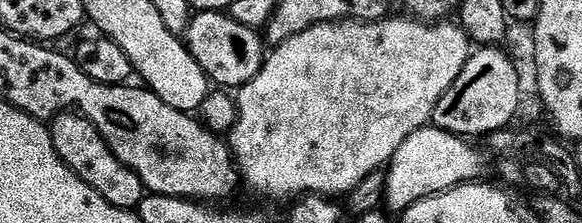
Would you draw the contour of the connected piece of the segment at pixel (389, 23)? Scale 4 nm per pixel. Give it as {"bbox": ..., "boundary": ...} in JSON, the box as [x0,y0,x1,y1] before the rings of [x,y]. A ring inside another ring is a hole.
{"bbox":[228,16,472,200],"boundary":[[[387,16],[376,22],[361,22],[358,20],[343,20],[341,22],[323,22],[320,26],[313,26],[304,32],[300,32],[296,36],[292,36],[287,42],[281,42],[280,45],[273,47],[272,53],[267,57],[266,61],[262,63],[262,71],[252,79],[249,84],[241,87],[236,94],[236,105],[238,108],[238,118],[234,122],[234,126],[228,132],[228,145],[230,153],[233,155],[233,161],[237,163],[237,169],[240,171],[240,178],[243,183],[247,182],[252,189],[258,194],[263,194],[266,198],[290,198],[289,200],[297,200],[303,196],[338,196],[334,194],[341,194],[347,196],[356,188],[358,184],[366,176],[374,171],[381,171],[383,167],[389,163],[390,157],[396,152],[396,148],[400,148],[400,144],[404,144],[404,140],[408,136],[412,136],[412,132],[422,129],[433,119],[434,106],[440,100],[440,96],[444,96],[444,92],[448,92],[448,88],[452,88],[452,80],[456,80],[456,76],[460,76],[460,72],[464,68],[464,64],[472,53],[472,42],[467,37],[465,31],[460,25],[426,25],[418,23],[416,18],[409,16],[399,16],[400,18],[393,18]]]}

